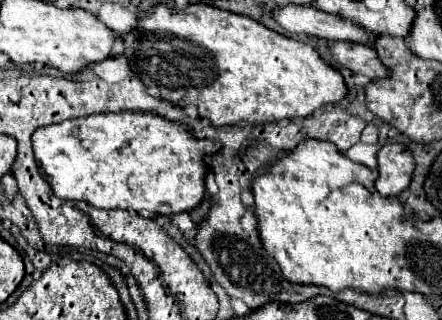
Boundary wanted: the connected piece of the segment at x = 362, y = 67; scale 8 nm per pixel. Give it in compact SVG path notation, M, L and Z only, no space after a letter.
M328 42L328 48L332 58L354 74L364 74L368 78L380 78L388 74L370 46L356 42Z

